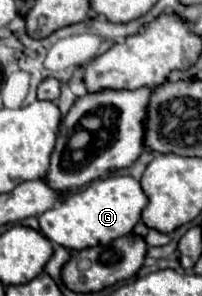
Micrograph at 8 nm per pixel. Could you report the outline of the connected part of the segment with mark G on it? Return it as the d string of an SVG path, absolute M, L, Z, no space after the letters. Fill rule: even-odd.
M111 176L97 180L81 192L71 194L61 206L51 208L39 216L39 230L55 244L67 250L83 250L99 244L109 244L119 236L133 232L147 206L147 196L133 176Z

